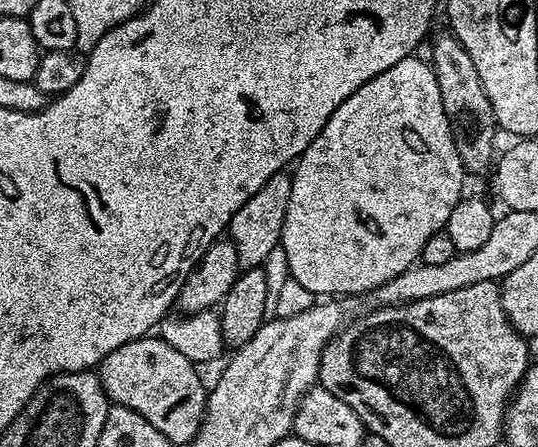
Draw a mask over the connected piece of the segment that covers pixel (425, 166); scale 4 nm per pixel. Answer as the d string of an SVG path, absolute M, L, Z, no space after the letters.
M415 57L399 60L399 64L387 68L387 72L379 72L363 88L359 88L323 124L319 136L307 144L307 148L301 153L291 170L293 187L291 188L291 200L287 200L287 216L283 220L283 232L281 233L281 248L287 254L289 265L289 277L307 288L314 296L344 296L346 294L365 294L368 290L379 288L387 284L399 272L403 272L408 266L414 265L420 259L423 252L423 244L431 240L431 236L444 231L447 220L451 216L451 208L459 204L463 197L461 189L465 186L467 175L463 164L459 160L459 152L455 152L455 140L451 140L451 124L443 112L443 96L439 96L439 80L435 80L435 72L429 62L424 62Z

